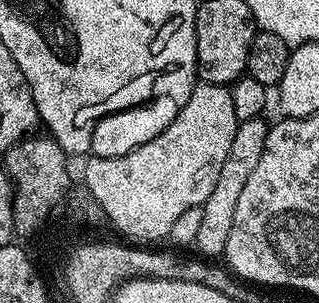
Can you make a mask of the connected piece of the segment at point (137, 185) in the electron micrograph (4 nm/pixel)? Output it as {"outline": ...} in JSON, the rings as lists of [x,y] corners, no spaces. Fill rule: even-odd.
{"outline":[[[194,83],[191,94],[177,109],[175,122],[163,134],[119,158],[90,155],[84,161],[83,185],[102,207],[106,221],[125,235],[122,237],[137,242],[164,241],[175,218],[183,210],[200,208],[211,194],[238,123],[226,85]]]}

